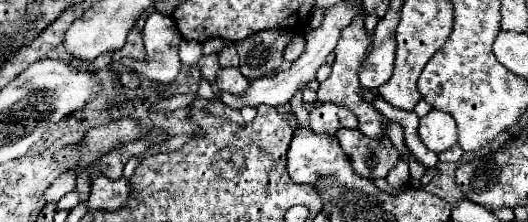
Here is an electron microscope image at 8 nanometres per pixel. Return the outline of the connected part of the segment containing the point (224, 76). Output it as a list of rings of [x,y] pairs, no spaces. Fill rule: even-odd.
[[[223,68],[219,74],[217,74],[217,86],[229,94],[235,94],[235,96],[243,96],[245,90],[249,88],[251,80],[245,78],[239,70],[235,68]]]

